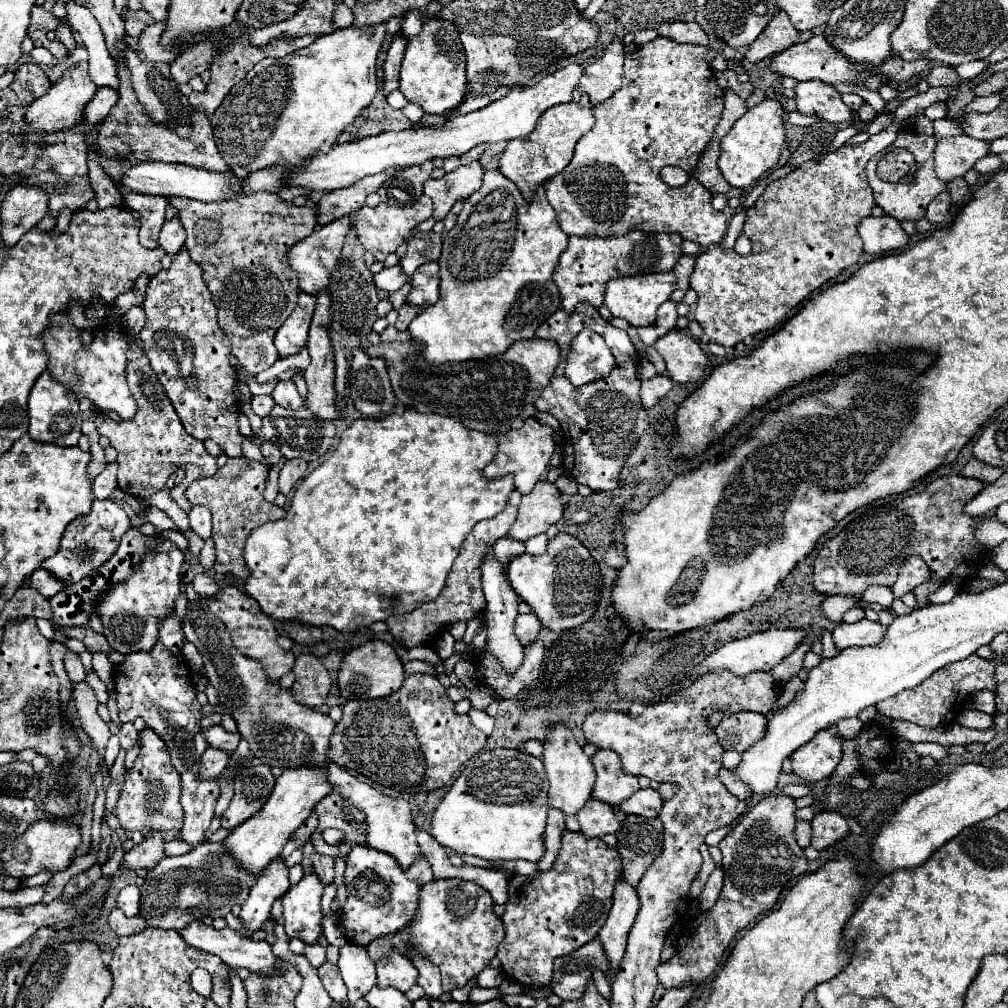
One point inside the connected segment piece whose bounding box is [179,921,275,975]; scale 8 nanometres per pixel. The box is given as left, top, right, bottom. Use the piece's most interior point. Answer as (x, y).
(254, 955)

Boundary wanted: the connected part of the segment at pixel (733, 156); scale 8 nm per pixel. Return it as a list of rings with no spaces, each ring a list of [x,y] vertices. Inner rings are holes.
[[[763,99],[759,105],[747,109],[747,113],[741,119],[737,119],[729,129],[729,133],[721,139],[719,169],[731,187],[753,185],[765,171],[769,171],[779,161],[785,143],[783,115],[785,109],[781,107],[779,101]]]

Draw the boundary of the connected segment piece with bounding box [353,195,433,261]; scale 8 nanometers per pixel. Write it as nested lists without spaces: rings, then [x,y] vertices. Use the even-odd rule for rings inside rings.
[[[421,195],[411,207],[391,207],[387,203],[379,203],[377,207],[363,207],[357,211],[353,225],[357,227],[357,235],[361,245],[365,247],[365,251],[373,253],[373,257],[377,261],[385,261],[385,257],[389,253],[393,253],[405,239],[405,235],[415,229],[419,223],[423,223],[425,219],[429,219],[433,215],[433,203],[427,195]]]

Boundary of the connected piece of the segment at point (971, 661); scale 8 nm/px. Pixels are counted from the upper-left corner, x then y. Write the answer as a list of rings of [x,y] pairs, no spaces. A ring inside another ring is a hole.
[[[971,655],[969,659],[955,661],[939,671],[935,671],[925,683],[907,689],[891,699],[885,699],[883,703],[877,705],[877,711],[885,717],[897,717],[911,721],[915,725],[927,727],[927,729],[937,729],[953,723],[957,714],[962,711],[967,701],[977,693],[977,691],[995,691],[995,667],[997,663],[991,659],[979,659],[977,655]]]

